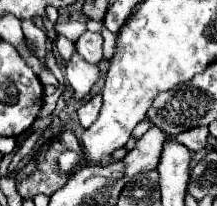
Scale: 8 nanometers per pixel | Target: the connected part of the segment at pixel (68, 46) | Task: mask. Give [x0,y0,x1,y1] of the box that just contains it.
[56,36,74,62]

